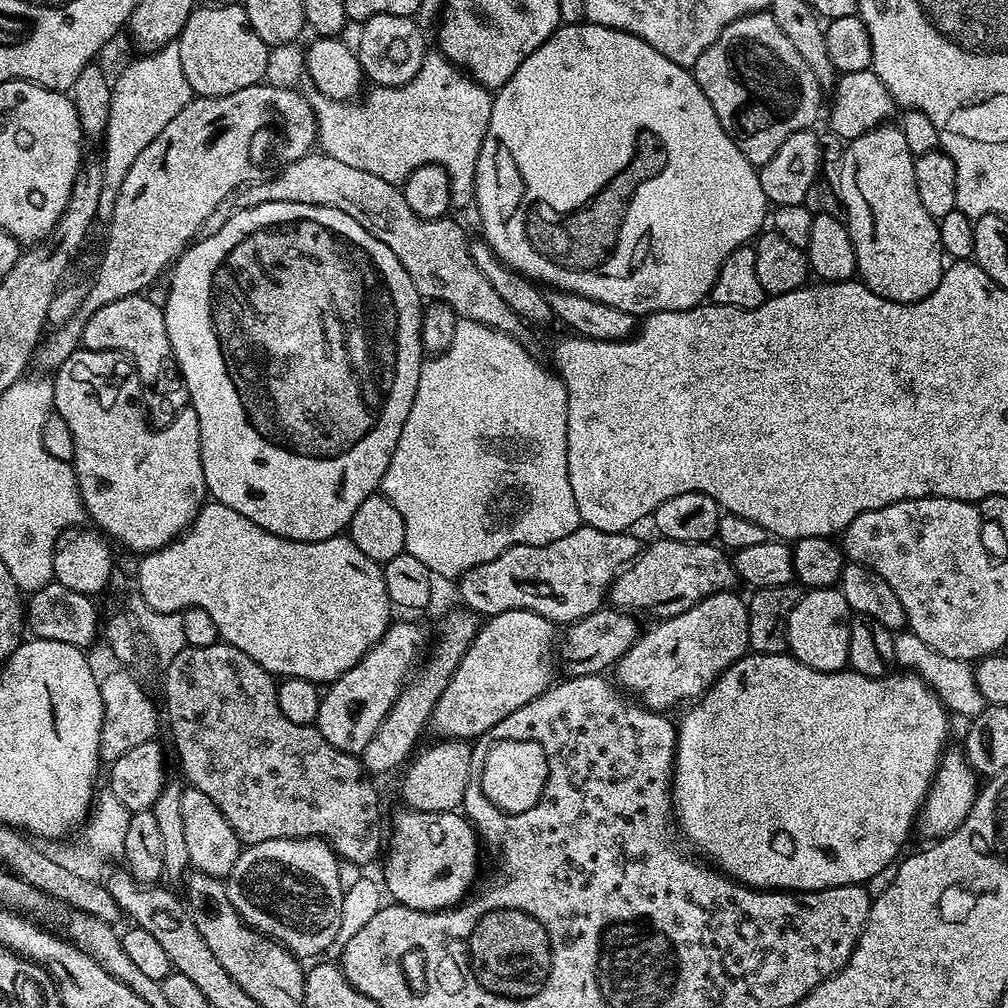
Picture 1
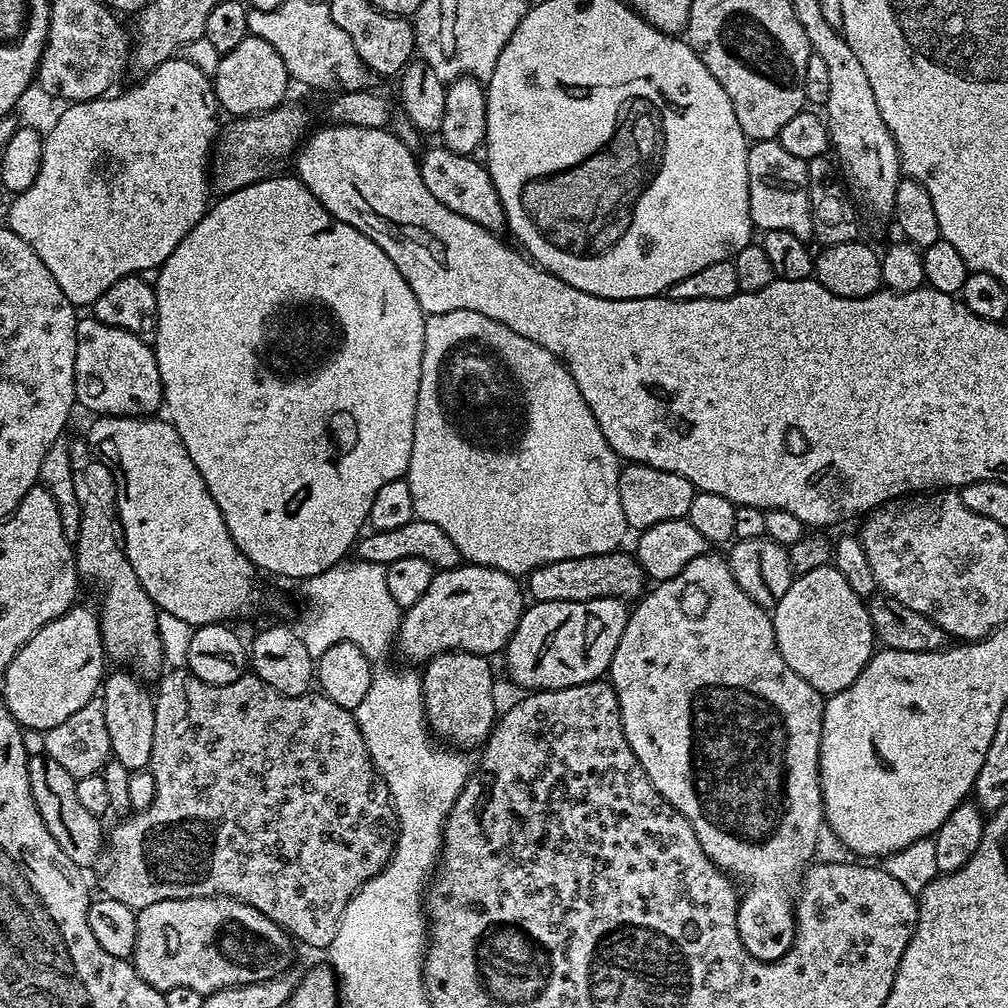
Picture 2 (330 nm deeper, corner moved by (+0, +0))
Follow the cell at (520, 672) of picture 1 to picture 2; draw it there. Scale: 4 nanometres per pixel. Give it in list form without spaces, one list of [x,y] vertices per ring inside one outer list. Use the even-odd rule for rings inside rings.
[[[611,596],[610,598],[594,598],[586,602],[542,602],[541,600],[529,603],[524,609],[522,618],[518,622],[518,626],[514,630],[514,634],[510,638],[504,651],[504,658],[506,658],[506,666],[511,678],[522,688],[529,693],[533,692],[549,692],[550,690],[562,690],[570,686],[582,686],[591,680],[599,680],[605,675],[610,666],[610,662],[614,658],[614,650],[618,650],[618,638],[622,638],[622,630],[626,630],[626,622],[628,621],[628,614],[630,608],[627,603],[618,598]]]

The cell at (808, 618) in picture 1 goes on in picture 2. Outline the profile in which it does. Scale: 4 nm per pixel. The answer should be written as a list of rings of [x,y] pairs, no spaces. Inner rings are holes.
[[[833,566],[799,573],[793,579],[790,590],[786,590],[782,602],[778,602],[771,613],[776,645],[782,658],[786,658],[786,666],[790,666],[790,670],[794,670],[798,678],[806,678],[806,682],[810,682],[810,686],[814,686],[814,690],[821,694],[846,690],[846,686],[850,686],[850,682],[854,682],[854,678],[862,674],[874,651],[874,633],[868,605],[862,596],[860,600],[859,594],[852,589],[851,582],[844,576],[847,575]]]

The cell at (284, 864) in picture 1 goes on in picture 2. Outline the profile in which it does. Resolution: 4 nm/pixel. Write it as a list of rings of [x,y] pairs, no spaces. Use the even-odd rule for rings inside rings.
[[[203,896],[154,902],[154,906],[146,906],[137,911],[136,921],[138,938],[130,959],[136,965],[136,973],[159,992],[174,990],[174,986],[190,986],[190,990],[198,990],[205,997],[223,988],[266,982],[289,971],[293,937],[274,922],[270,922],[270,918],[262,914],[262,910],[254,910],[254,906],[232,896]]]

